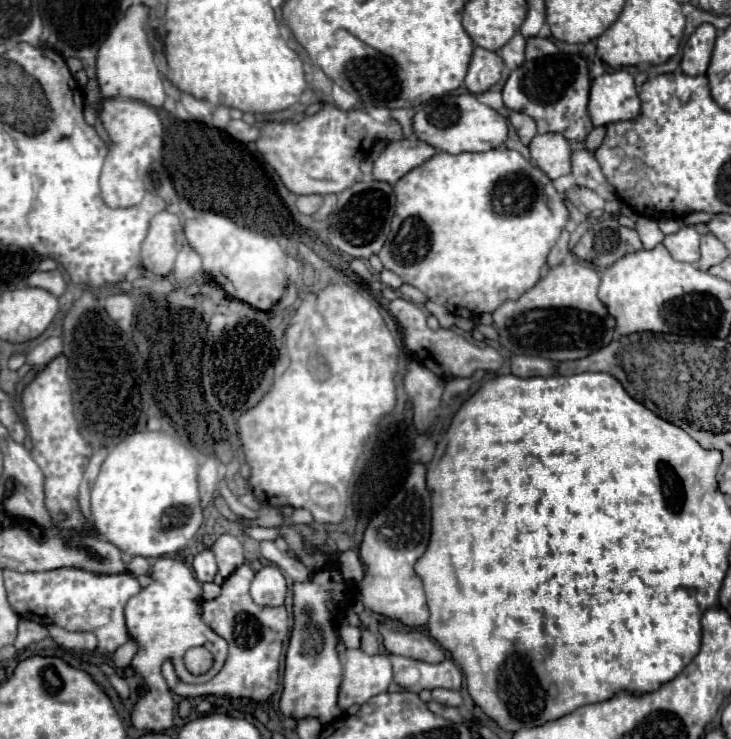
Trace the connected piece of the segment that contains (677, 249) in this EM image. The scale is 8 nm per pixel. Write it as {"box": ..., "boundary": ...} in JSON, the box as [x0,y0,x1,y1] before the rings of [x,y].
{"box":[663,226,699,264],"boundary":[[[683,226],[679,232],[665,236],[663,246],[669,250],[669,254],[679,262],[691,262],[695,264],[699,260],[699,232],[691,226]]]}

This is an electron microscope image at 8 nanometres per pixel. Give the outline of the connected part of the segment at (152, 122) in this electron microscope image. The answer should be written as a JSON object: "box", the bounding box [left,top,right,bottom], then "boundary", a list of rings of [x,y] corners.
{"box":[101,100,163,208],"boundary":[[[105,100],[101,110],[103,126],[111,138],[111,150],[105,158],[101,172],[101,198],[109,208],[131,208],[137,206],[145,196],[143,176],[151,162],[161,156],[163,148],[163,124],[155,108],[137,104],[131,100]]]}

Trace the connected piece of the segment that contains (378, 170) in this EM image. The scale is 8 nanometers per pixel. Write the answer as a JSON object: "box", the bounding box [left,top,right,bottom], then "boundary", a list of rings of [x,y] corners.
{"box":[373,138,437,184],"boundary":[[[417,138],[411,140],[399,140],[393,144],[387,144],[383,154],[375,160],[373,176],[375,180],[383,180],[389,184],[395,184],[401,176],[411,172],[413,168],[421,166],[429,158],[433,158],[437,150]]]}

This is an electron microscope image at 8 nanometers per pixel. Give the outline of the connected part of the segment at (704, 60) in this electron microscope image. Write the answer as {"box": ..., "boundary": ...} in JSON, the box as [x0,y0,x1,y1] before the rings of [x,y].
{"box":[681,24,715,76],"boundary":[[[701,24],[691,34],[691,38],[687,40],[687,44],[683,48],[681,70],[689,76],[705,74],[709,60],[711,60],[713,44],[715,44],[715,28],[711,24]]]}

